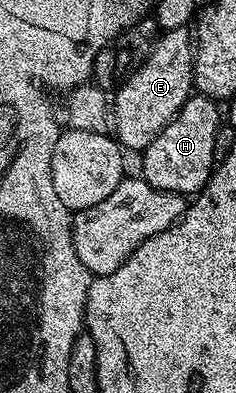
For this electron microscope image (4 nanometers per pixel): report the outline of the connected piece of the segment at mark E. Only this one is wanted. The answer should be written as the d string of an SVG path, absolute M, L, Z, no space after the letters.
M168 29L160 36L154 49L147 54L146 61L123 79L112 96L113 135L123 149L131 148L135 154L146 151L146 147L173 122L186 99L195 91L196 40L191 29Z

